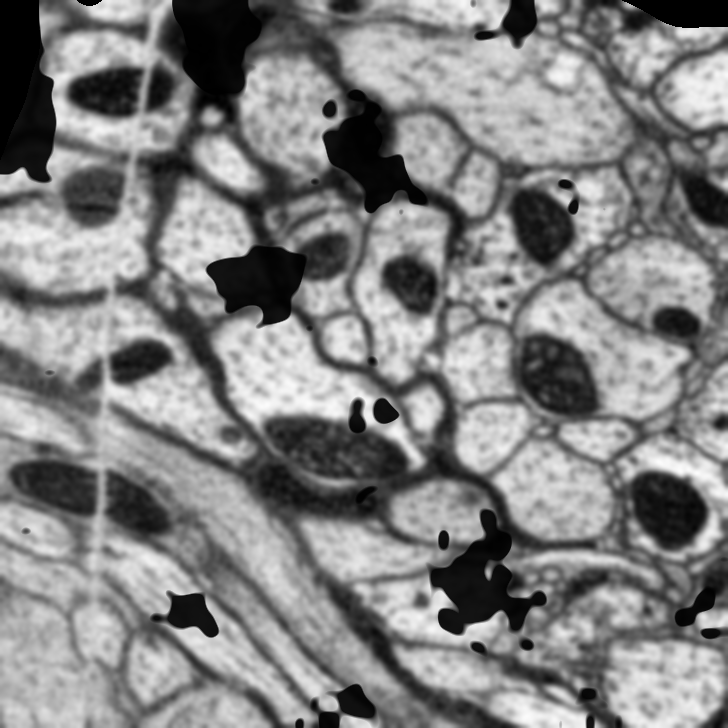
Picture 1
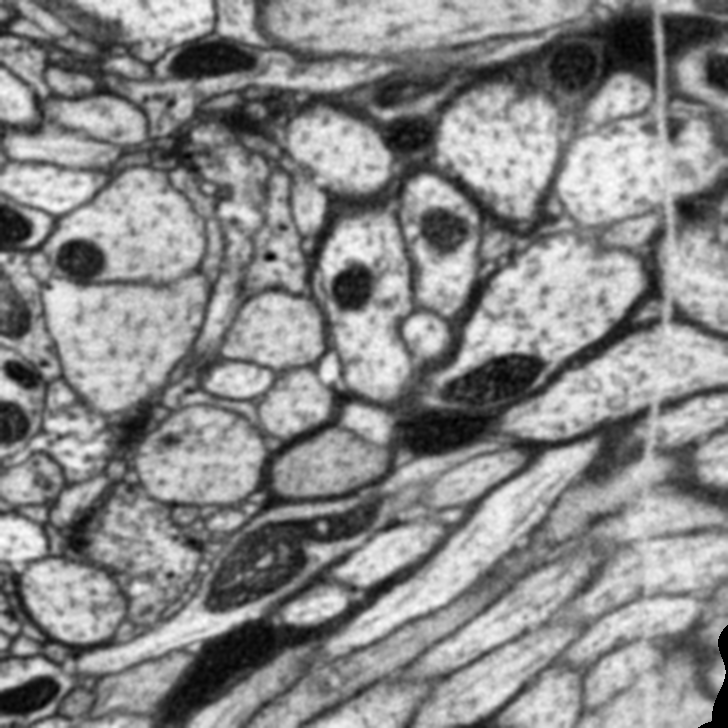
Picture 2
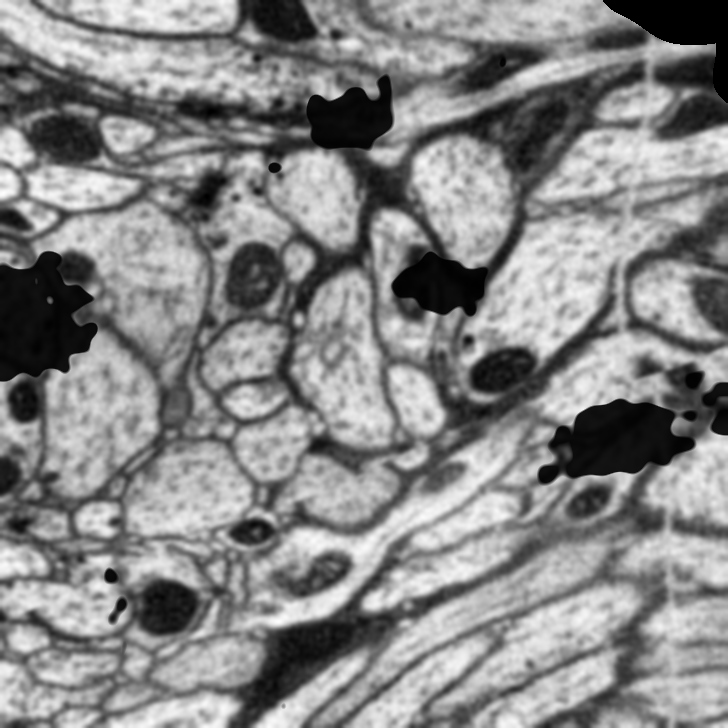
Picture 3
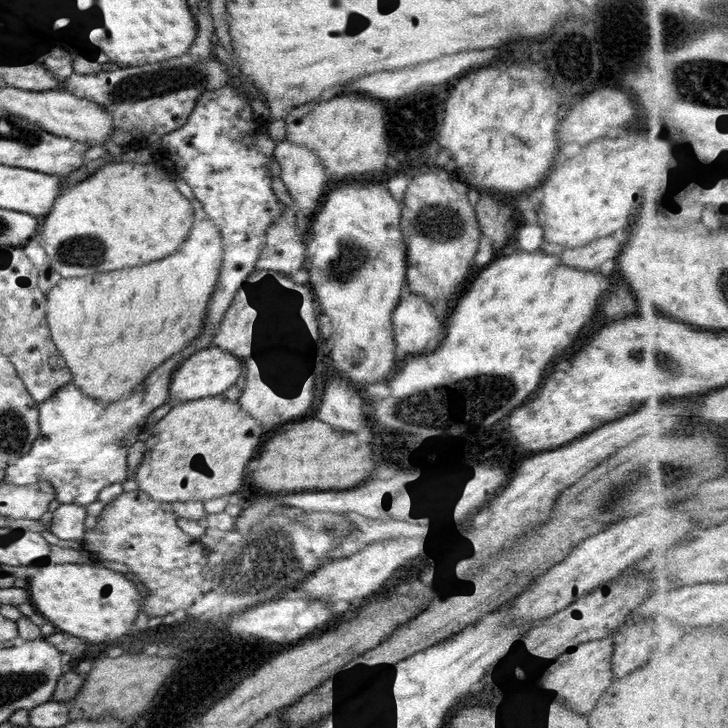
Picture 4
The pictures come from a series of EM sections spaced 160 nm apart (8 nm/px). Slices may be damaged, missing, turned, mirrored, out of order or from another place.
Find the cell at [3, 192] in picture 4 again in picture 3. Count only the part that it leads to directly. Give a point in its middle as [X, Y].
[73, 189]

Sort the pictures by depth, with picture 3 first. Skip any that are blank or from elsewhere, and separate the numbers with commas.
3, 2, 4, 1

